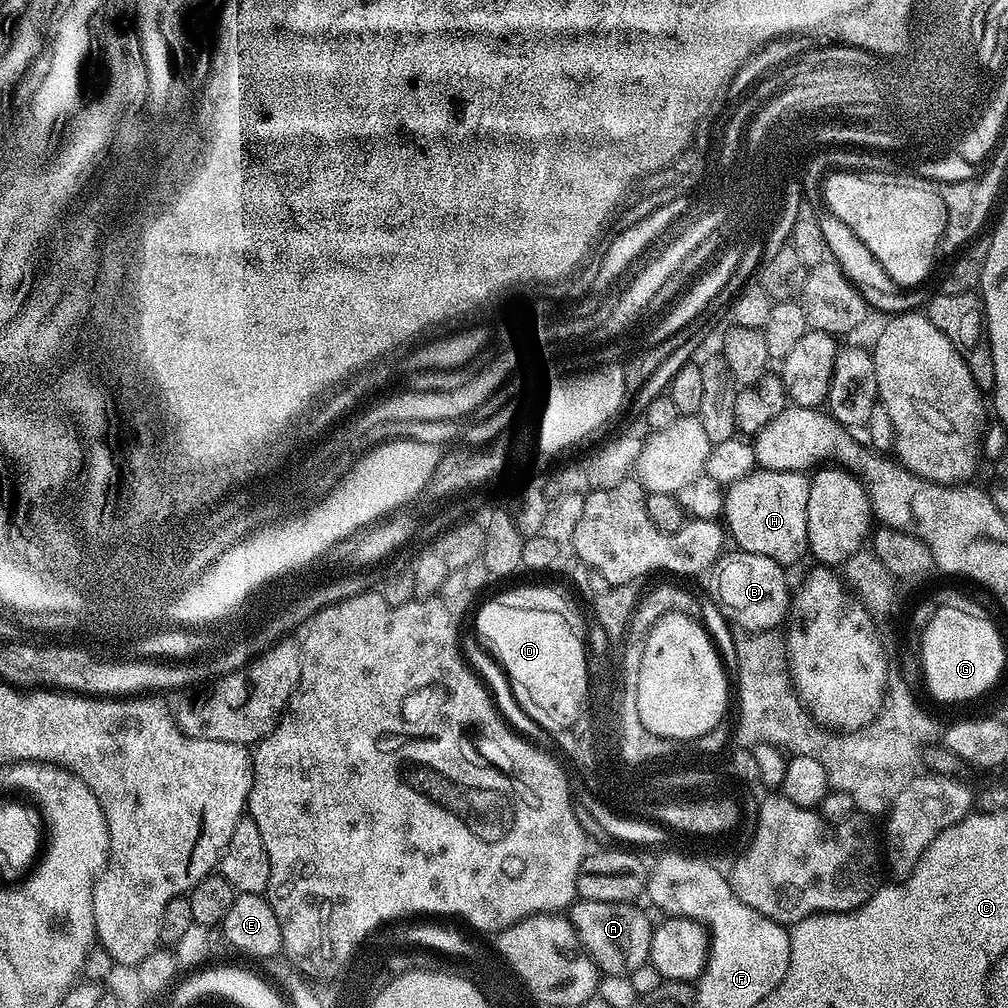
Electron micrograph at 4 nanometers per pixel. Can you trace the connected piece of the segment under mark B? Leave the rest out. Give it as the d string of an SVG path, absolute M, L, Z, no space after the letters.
M739 550L725 551L710 569L713 592L711 595L716 604L723 609L727 619L737 627L779 629L785 623L790 607L790 589L785 569L785 565L774 562L774 558L766 558L766 554Z

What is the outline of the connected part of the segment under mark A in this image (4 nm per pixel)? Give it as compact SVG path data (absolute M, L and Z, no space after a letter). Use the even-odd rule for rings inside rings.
M577 899L572 907L567 909L566 915L576 928L580 945L594 961L597 969L606 976L629 976L638 966L649 963L648 951L652 941L653 921L648 921L648 916L642 909L636 908L635 903L629 902L594 902L593 900Z

